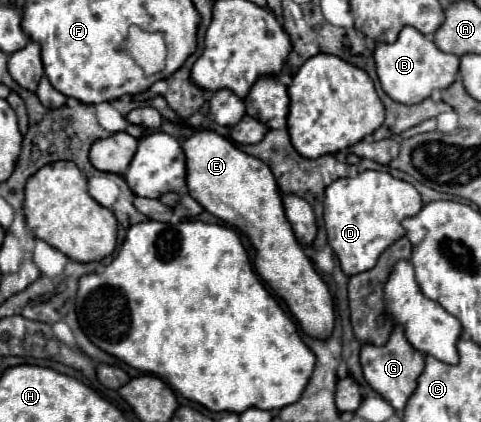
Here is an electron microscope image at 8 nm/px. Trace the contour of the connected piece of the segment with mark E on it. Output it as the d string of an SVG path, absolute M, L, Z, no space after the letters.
M199 129L197 133L189 135L181 147L185 153L185 183L189 195L205 211L251 239L253 247L257 249L257 273L279 297L285 299L305 333L313 337L327 337L335 319L329 287L297 243L269 167L261 163L261 159L243 153L237 145L211 129Z

